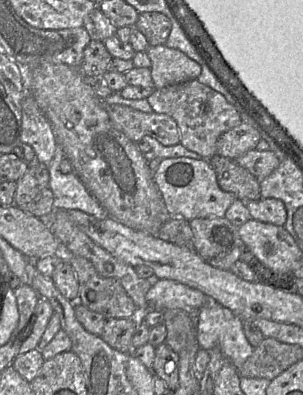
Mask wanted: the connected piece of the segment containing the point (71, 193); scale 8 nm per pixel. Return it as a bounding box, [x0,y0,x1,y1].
[48,166,109,219]

